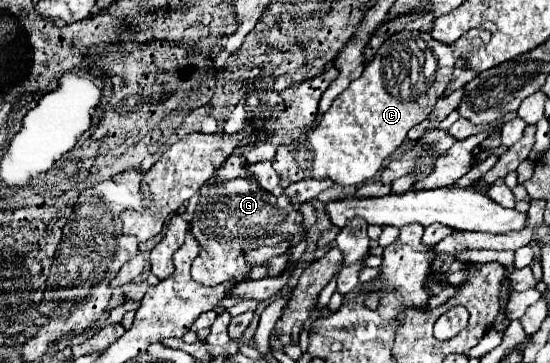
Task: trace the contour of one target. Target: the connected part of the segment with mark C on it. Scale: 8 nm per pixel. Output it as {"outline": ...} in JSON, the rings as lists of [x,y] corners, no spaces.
{"outline":[[[401,31],[391,35],[371,63],[365,65],[363,75],[333,101],[331,109],[321,117],[317,129],[309,131],[305,137],[299,137],[287,147],[279,147],[273,169],[277,171],[281,185],[289,185],[303,179],[331,179],[337,185],[361,185],[367,179],[373,179],[381,169],[381,163],[405,141],[407,131],[417,123],[425,121],[433,111],[437,99],[445,93],[451,73],[455,67],[455,45],[445,45],[433,41],[431,33]]]}

